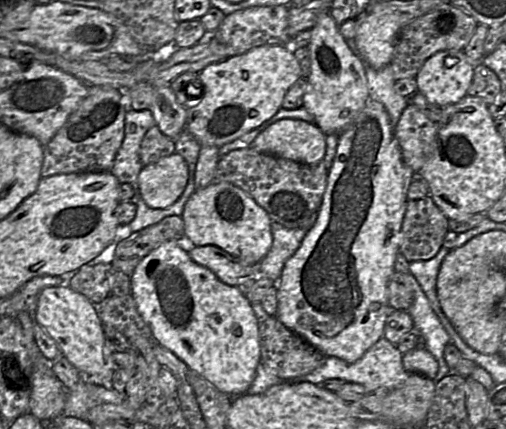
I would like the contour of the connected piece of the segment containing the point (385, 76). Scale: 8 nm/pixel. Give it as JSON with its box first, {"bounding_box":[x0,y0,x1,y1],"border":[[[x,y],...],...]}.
{"bounding_box":[366,63,409,127],"border":[[[392,63],[380,69],[366,66],[366,77],[370,99],[381,103],[387,111],[393,127],[409,104],[409,98],[395,91]]]}

